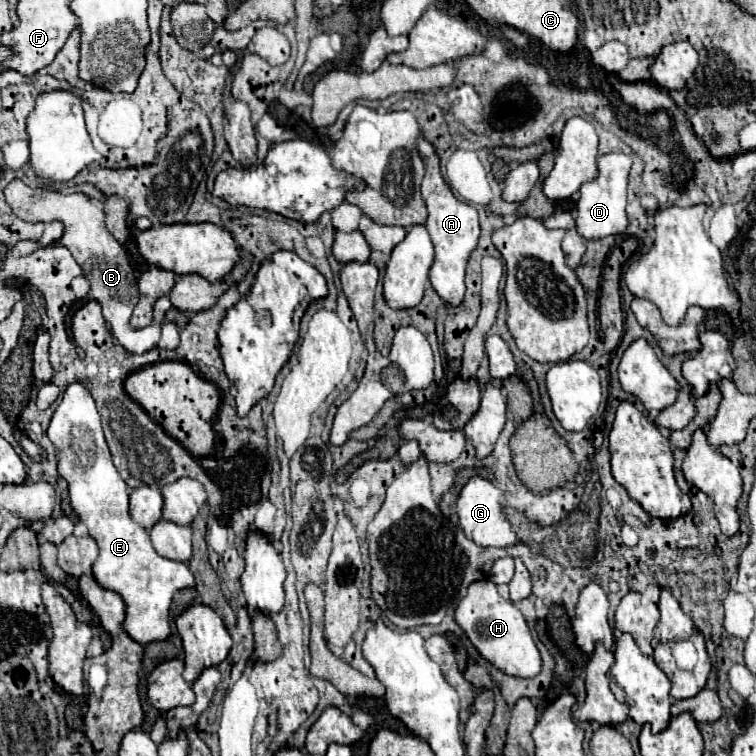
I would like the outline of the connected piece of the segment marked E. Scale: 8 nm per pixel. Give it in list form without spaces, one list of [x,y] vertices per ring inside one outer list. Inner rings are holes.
[[[73,383],[65,389],[47,435],[57,447],[57,471],[69,483],[71,507],[99,545],[99,557],[91,571],[93,579],[103,589],[111,589],[121,595],[125,603],[123,629],[131,639],[141,645],[167,639],[171,633],[171,597],[179,589],[193,587],[195,579],[185,563],[157,555],[149,533],[129,517],[129,489],[111,461],[95,401],[83,383]]]

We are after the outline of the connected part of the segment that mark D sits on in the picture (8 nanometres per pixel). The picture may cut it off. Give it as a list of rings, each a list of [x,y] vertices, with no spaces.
[[[607,153],[597,157],[597,177],[583,183],[577,201],[577,233],[583,239],[603,239],[623,233],[627,227],[625,203],[627,203],[627,177],[631,169],[631,157],[625,153]]]

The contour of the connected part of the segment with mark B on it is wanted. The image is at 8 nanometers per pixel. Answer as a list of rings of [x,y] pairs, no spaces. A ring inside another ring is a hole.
[[[19,179],[11,181],[5,189],[5,197],[13,213],[29,223],[37,221],[61,221],[65,225],[65,233],[59,239],[59,245],[65,245],[75,261],[81,265],[85,277],[91,281],[91,295],[95,301],[101,301],[103,305],[103,317],[109,323],[113,337],[129,351],[129,353],[147,353],[157,345],[161,337],[161,326],[165,320],[167,309],[172,307],[168,296],[159,298],[153,307],[153,321],[145,327],[133,329],[129,327],[131,311],[135,309],[139,301],[139,290],[137,287],[137,276],[129,255],[117,239],[107,231],[105,227],[105,215],[103,209],[93,205],[93,201],[83,193],[71,193],[63,195],[49,189],[31,189]]]

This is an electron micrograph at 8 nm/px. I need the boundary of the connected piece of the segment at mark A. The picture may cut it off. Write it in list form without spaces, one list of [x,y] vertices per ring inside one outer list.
[[[423,137],[419,141],[419,157],[423,159],[423,163],[427,167],[425,179],[421,185],[421,195],[423,195],[427,209],[429,209],[429,217],[425,221],[425,227],[433,239],[433,247],[435,247],[435,261],[429,269],[429,281],[433,285],[433,289],[437,291],[437,295],[445,303],[459,305],[463,301],[463,293],[465,293],[465,265],[467,265],[469,253],[477,247],[479,215],[471,205],[459,201],[451,193],[449,185],[441,177],[439,157],[437,157],[433,145],[429,141],[425,141]]]

